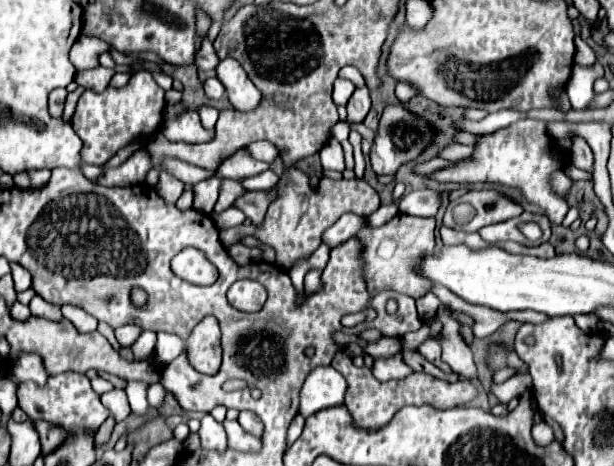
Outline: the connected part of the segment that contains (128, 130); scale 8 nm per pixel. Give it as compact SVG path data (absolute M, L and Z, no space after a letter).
M137 72L123 88L107 88L105 92L85 90L77 100L71 126L83 142L81 158L87 164L103 166L117 150L135 138L151 138L161 130L165 110L165 92L157 86L149 72Z

